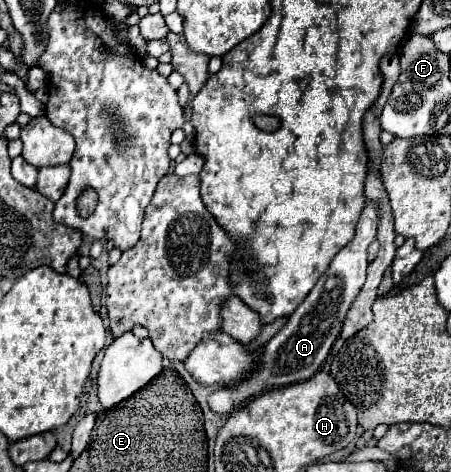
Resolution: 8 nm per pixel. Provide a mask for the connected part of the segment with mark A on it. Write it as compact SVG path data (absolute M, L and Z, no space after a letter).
M367 200L361 220L357 224L355 238L333 258L329 270L319 278L315 288L309 292L305 302L289 316L289 322L275 334L267 344L265 350L257 362L257 372L251 374L247 382L239 382L239 386L233 386L231 390L217 390L209 396L211 408L227 416L231 410L235 410L239 404L247 402L249 398L257 396L261 390L273 388L273 386L287 386L301 380L311 378L327 358L333 342L341 334L341 326L345 320L345 312L351 306L353 298L361 290L367 274L367 246L377 238L377 222L381 218L381 204L377 200Z

